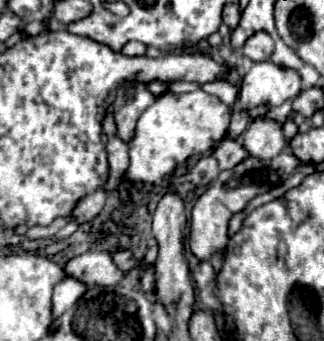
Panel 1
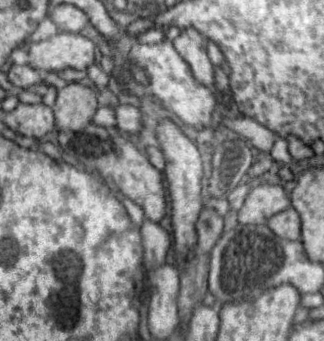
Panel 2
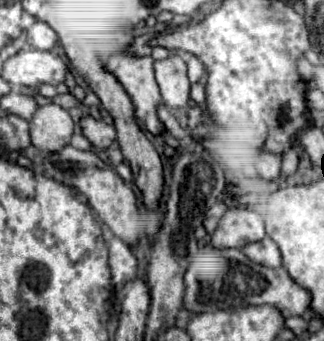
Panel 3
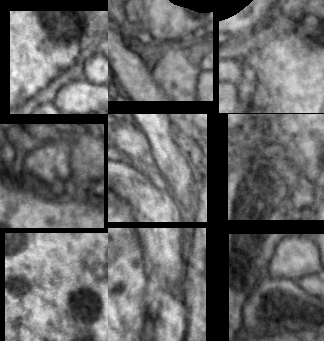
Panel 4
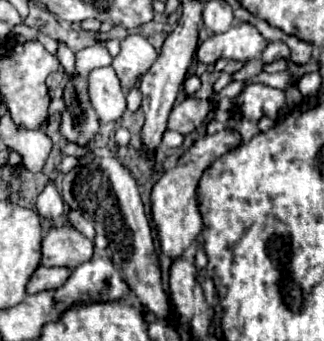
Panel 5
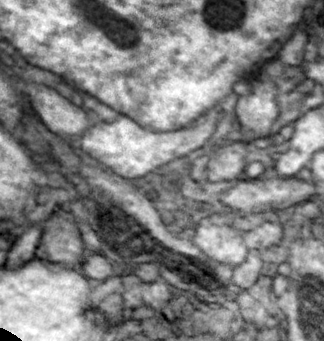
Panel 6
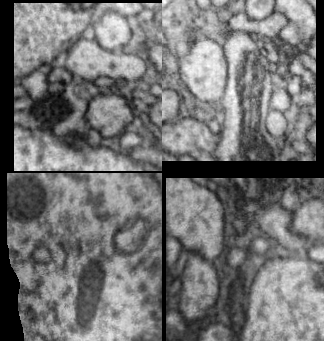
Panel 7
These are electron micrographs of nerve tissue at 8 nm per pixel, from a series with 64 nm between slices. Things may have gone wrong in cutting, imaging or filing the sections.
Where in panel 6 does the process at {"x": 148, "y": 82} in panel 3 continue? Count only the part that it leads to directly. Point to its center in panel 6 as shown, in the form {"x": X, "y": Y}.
{"x": 267, "y": 235}

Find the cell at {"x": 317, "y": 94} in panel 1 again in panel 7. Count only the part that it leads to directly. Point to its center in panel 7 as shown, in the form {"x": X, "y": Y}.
{"x": 57, "y": 74}

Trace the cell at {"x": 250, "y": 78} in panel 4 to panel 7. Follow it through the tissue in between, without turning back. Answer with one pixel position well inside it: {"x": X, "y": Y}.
{"x": 261, "y": 3}

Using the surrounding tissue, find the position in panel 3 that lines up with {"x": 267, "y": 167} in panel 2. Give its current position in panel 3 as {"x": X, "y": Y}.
{"x": 238, "y": 193}

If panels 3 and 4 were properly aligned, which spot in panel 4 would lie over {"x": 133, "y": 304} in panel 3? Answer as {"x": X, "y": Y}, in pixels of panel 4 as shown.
{"x": 169, "y": 332}

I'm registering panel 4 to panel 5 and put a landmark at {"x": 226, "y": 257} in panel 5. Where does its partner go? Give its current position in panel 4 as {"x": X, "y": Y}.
{"x": 125, "y": 300}

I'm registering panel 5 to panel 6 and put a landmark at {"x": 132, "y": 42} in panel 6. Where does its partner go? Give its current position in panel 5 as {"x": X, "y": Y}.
{"x": 274, "y": 239}

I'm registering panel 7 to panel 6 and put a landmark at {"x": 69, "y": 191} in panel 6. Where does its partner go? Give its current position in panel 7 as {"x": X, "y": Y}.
{"x": 258, "y": 244}

